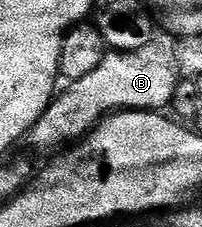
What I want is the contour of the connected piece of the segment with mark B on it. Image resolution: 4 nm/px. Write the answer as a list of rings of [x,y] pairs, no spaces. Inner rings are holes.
[[[154,43],[138,53],[106,52],[98,70],[72,82],[66,93],[61,91],[56,94],[55,100],[30,131],[27,144],[37,153],[52,154],[80,142],[100,121],[118,111],[164,110],[175,95],[179,74],[176,59],[159,45]]]

